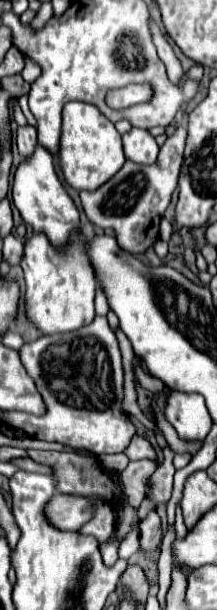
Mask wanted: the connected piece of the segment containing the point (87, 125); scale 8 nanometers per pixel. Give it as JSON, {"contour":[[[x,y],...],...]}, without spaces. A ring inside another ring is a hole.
{"contour":[[[68,102],[62,110],[60,166],[66,182],[76,190],[96,190],[110,180],[126,162],[122,138],[116,126],[94,106],[86,102]]]}

